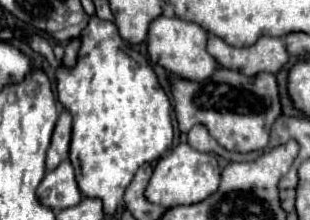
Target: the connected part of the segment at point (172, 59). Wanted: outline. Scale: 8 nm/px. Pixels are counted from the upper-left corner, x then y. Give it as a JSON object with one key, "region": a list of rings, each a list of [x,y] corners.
{"region":[[[159,16],[149,26],[149,36],[147,36],[149,58],[179,78],[193,80],[193,82],[207,80],[217,70],[215,58],[207,52],[207,38],[209,38],[207,30],[203,30],[199,24],[185,22],[177,16],[173,18]]]}

